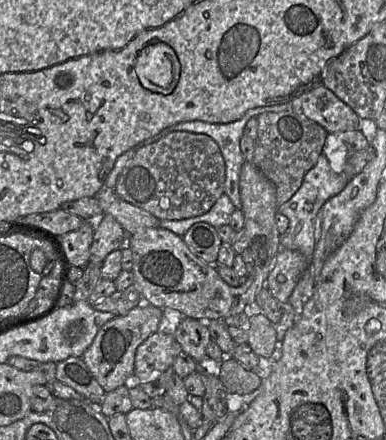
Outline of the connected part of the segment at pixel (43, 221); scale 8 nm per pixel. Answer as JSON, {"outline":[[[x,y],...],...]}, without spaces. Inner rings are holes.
{"outline":[[[59,208],[51,212],[38,213],[20,218],[26,226],[42,229],[60,238],[68,232],[79,229],[84,220]]]}

